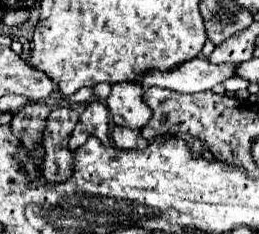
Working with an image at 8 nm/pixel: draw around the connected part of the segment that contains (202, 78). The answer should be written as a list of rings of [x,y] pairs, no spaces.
[[[198,55],[196,59],[182,63],[180,67],[174,67],[172,71],[152,71],[146,73],[142,79],[144,87],[166,87],[174,89],[178,93],[198,93],[212,89],[214,85],[226,81],[228,77],[234,77],[238,69],[238,63],[210,63],[204,55]]]

